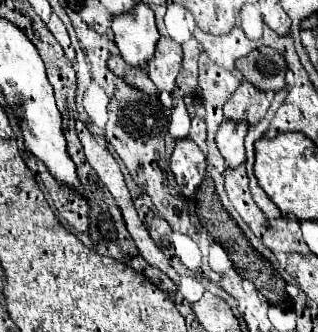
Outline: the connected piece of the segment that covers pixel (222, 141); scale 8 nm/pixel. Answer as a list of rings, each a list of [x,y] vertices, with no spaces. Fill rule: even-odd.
[[[223,121],[215,135],[217,147],[231,169],[239,167],[239,163],[245,161],[245,149],[243,149],[245,135],[247,135],[247,123],[233,123],[233,121]]]

